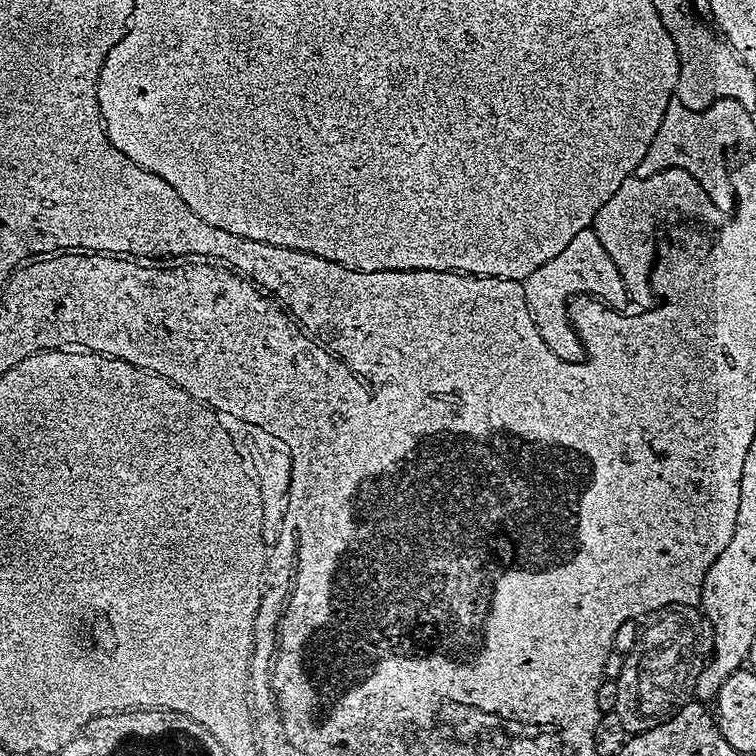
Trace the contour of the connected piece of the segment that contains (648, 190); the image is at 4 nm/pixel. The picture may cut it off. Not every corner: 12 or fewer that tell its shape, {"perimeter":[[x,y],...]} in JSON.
{"perimeter":[[690,171],[631,175],[593,227],[629,303],[651,311],[656,232],[672,214],[719,223]]}

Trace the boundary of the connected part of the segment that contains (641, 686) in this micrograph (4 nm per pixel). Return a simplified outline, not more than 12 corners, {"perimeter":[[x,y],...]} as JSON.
{"perimeter":[[692,606],[639,629],[615,680],[629,734],[654,730],[696,690]]}

